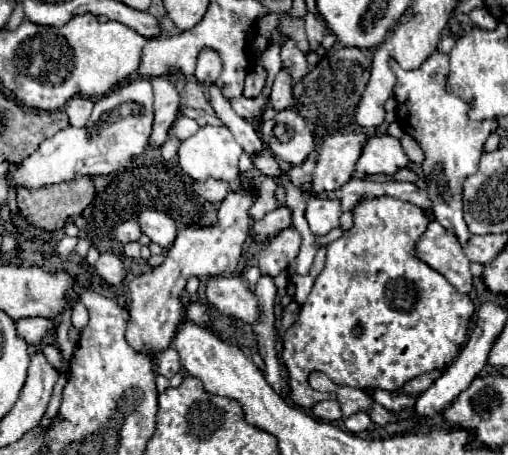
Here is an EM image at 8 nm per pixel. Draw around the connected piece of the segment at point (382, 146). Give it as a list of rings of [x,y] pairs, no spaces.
[[[375,134],[363,148],[357,162],[357,172],[363,174],[395,174],[407,168],[409,158],[401,148],[401,142],[387,134]]]

